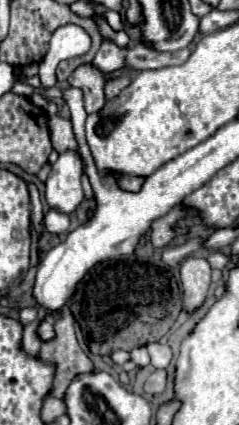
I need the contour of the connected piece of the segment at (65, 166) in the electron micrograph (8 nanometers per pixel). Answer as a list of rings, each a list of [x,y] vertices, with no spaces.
[[[66,150],[52,164],[50,176],[46,180],[46,200],[52,208],[72,214],[82,202],[84,192],[80,186],[82,178],[82,158],[76,150]]]

